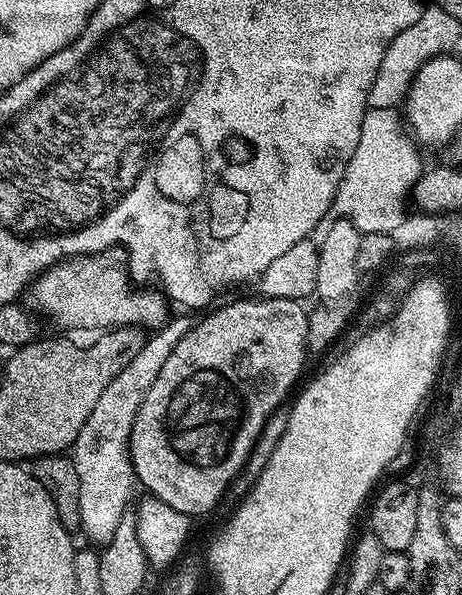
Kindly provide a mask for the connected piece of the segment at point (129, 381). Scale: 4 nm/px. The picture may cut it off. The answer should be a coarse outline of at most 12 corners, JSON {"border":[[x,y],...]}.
{"border":[[174,314],[103,389],[73,442],[79,531],[109,543],[135,488],[129,438],[192,318]]}

